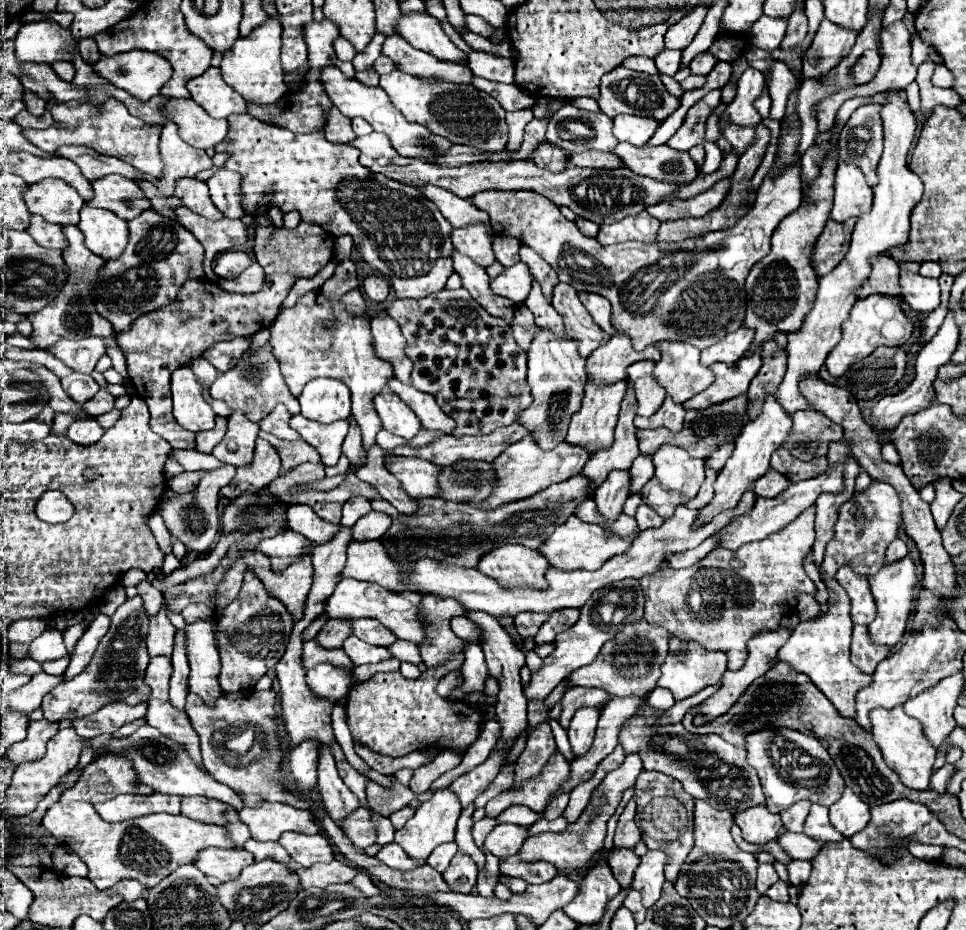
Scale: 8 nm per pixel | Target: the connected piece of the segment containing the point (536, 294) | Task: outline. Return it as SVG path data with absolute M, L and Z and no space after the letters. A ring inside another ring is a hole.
M533 284L531 292L529 292L529 298L525 300L525 306L533 312L535 324L537 324L539 328L551 330L557 338L563 338L563 336L565 336L565 332L563 332L563 322L559 320L559 314L557 314L555 308L551 306L551 302L543 296L539 284Z

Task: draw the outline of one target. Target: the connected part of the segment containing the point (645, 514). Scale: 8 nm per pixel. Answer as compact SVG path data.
M641 504L641 506L637 508L635 520L637 520L637 524L639 524L641 530L647 530L647 528L659 528L659 526L665 522L653 508L647 508L647 504Z

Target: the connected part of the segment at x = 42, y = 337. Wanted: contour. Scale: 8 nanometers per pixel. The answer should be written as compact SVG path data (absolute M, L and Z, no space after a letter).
M65 226L65 236L69 240L69 248L63 250L63 258L65 258L65 264L69 268L69 278L67 278L61 294L51 304L47 304L43 310L27 316L29 322L33 324L33 332L29 336L31 344L35 348L41 348L41 350L51 348L61 338L81 340L87 336L111 336L113 334L111 324L95 312L95 304L91 298L91 288L97 282L97 272L105 264L105 260L101 256L95 256L91 250L85 248L83 234L79 232L77 226Z

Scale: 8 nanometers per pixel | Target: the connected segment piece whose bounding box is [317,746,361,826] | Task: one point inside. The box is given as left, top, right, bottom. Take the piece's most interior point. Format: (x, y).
(337, 798)

